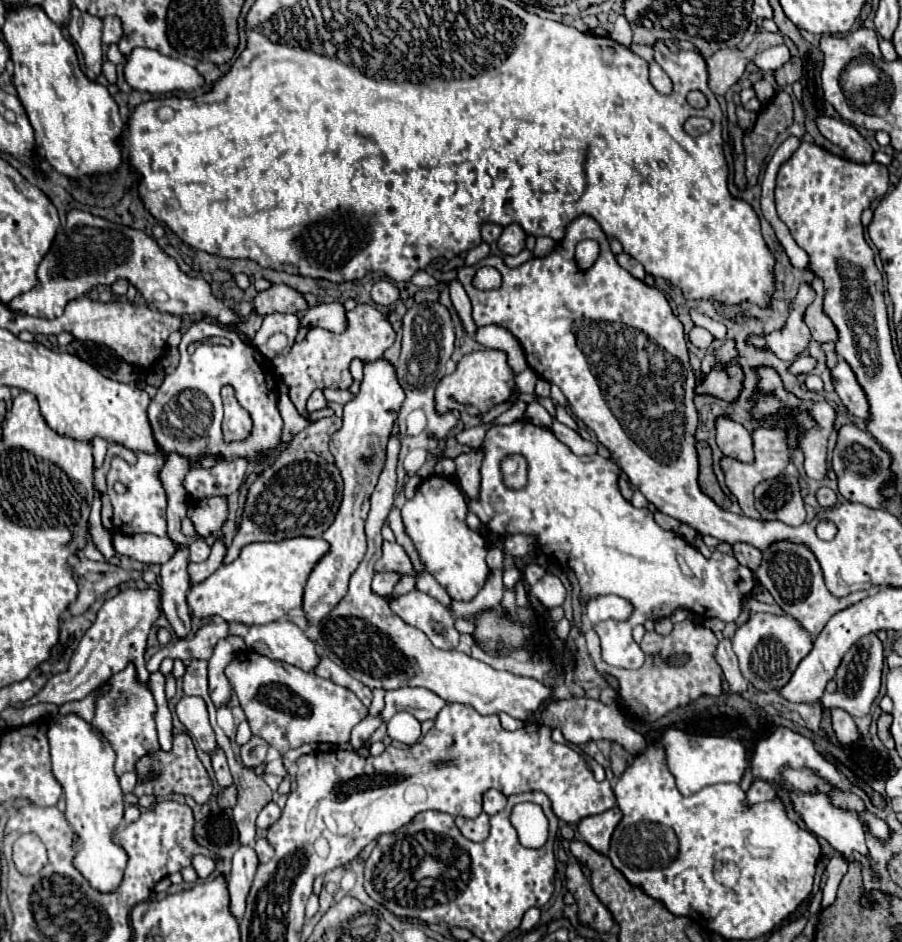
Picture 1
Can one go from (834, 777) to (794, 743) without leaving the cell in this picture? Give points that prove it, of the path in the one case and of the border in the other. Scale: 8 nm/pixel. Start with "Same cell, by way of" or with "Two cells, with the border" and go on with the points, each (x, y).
Same cell, by way of (811, 759)

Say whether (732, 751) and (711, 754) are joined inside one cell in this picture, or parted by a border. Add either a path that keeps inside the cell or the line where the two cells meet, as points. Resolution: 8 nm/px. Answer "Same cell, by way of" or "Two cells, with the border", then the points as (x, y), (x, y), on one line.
Same cell, by way of (720, 760)

